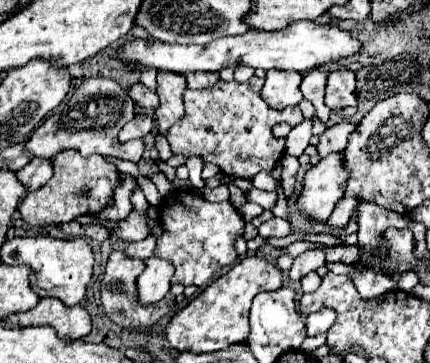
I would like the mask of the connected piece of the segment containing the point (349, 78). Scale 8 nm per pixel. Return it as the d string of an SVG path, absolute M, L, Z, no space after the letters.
M350 69L332 71L328 75L326 85L326 105L330 109L340 109L348 105L356 105L356 77Z

